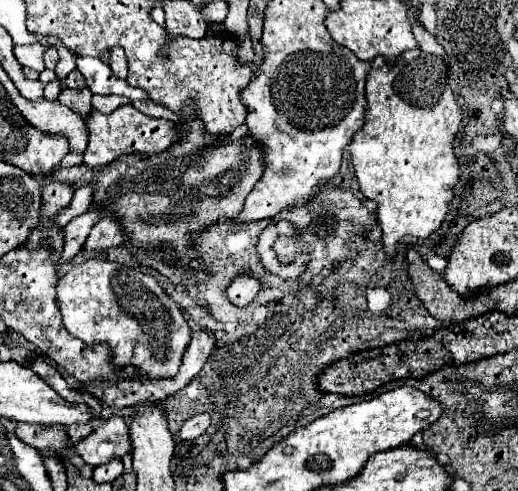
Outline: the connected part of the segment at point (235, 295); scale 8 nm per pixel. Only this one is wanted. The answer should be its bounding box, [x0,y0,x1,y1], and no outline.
[227,274,261,306]

